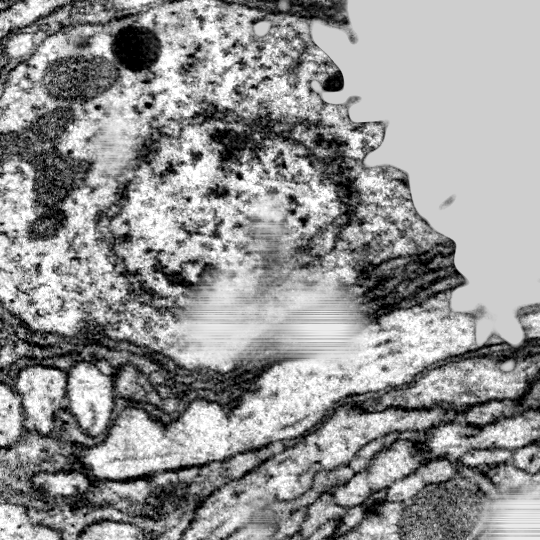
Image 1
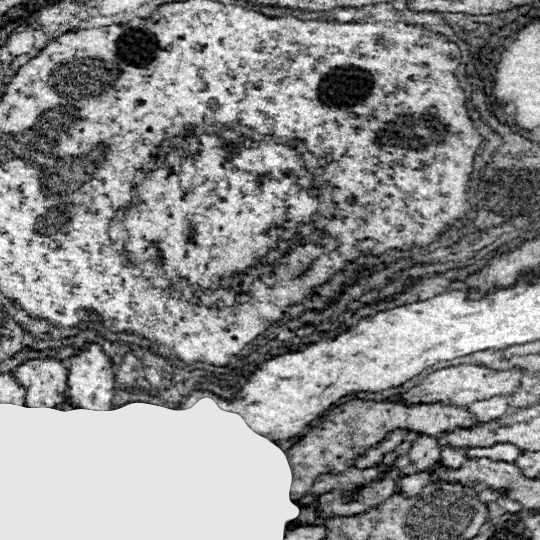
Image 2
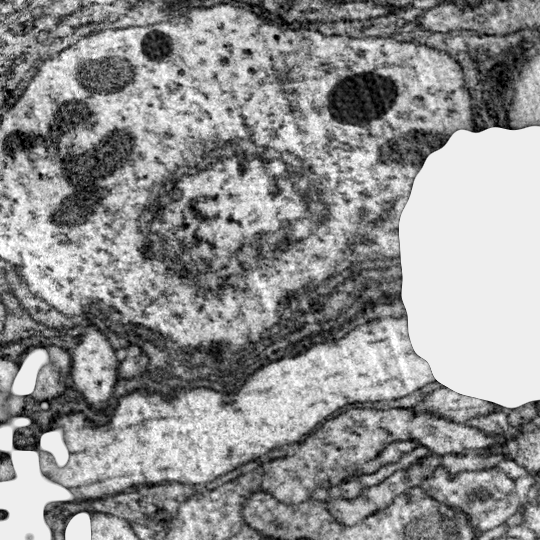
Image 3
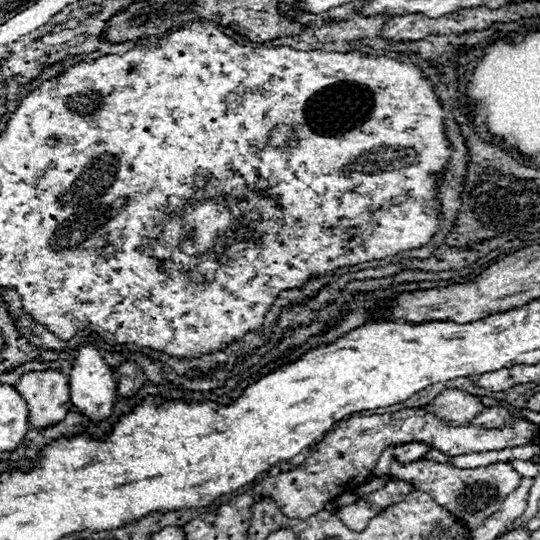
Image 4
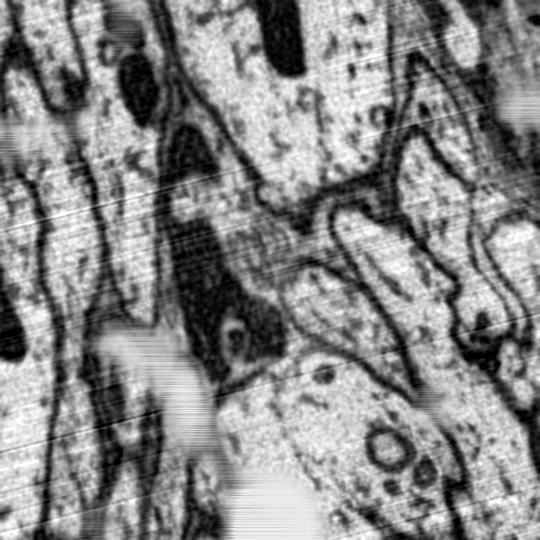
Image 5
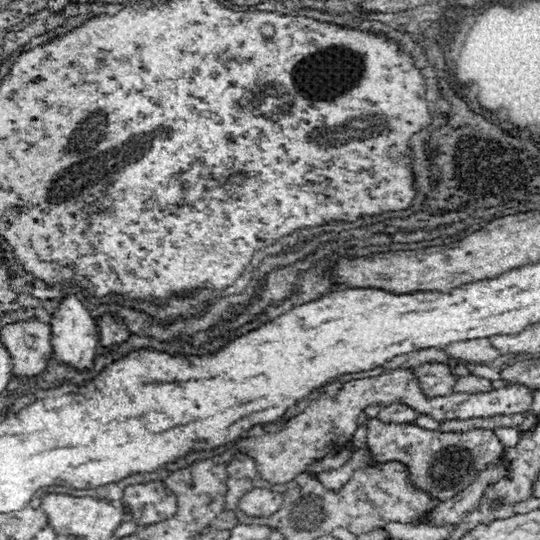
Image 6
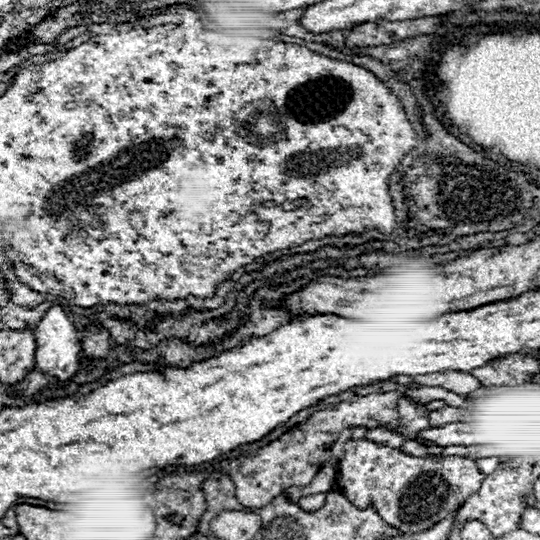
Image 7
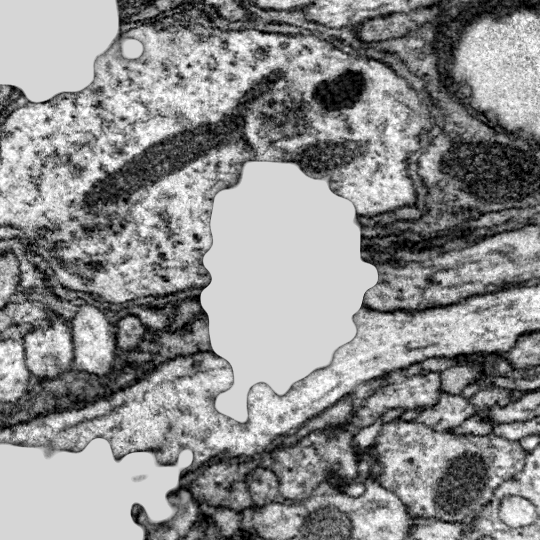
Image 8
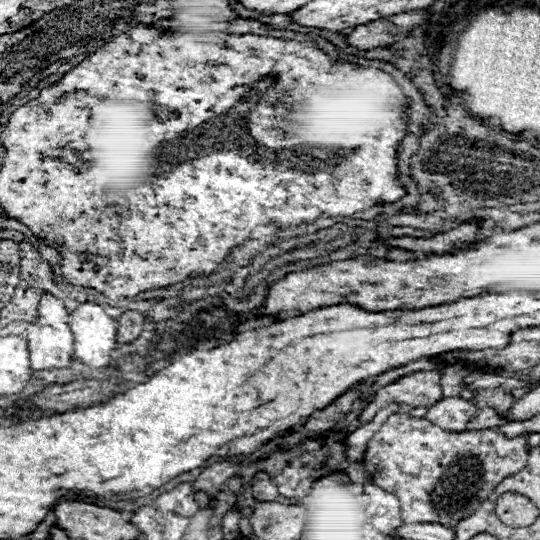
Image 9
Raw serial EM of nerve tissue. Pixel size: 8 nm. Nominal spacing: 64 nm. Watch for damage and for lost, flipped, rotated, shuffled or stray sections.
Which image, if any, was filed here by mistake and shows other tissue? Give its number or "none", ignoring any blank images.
5

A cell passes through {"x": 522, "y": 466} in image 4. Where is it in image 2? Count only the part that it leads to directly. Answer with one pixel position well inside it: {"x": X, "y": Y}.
{"x": 508, "y": 453}

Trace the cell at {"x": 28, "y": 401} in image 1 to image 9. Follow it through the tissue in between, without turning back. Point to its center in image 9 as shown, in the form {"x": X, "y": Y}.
{"x": 51, "y": 344}

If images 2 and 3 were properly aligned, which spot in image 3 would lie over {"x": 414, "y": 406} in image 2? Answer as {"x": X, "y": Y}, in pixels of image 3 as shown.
{"x": 414, "y": 420}

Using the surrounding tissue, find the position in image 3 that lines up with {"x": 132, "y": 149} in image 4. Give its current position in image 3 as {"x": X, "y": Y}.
{"x": 151, "y": 125}

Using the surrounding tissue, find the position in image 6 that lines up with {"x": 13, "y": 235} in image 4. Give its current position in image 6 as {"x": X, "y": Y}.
{"x": 0, "y": 190}

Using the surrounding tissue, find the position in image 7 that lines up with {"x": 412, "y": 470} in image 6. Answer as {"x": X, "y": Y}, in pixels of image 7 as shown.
{"x": 389, "y": 499}

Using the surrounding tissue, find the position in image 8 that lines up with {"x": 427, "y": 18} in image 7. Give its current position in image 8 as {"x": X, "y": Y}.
{"x": 445, "y": 2}

